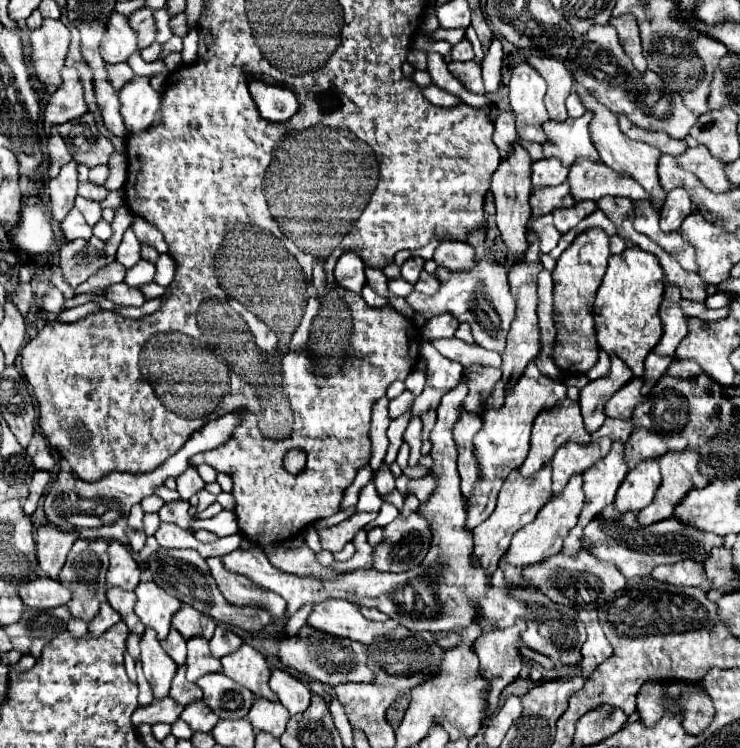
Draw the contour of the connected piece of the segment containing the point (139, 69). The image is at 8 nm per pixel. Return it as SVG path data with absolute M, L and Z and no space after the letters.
M133 54L127 62L129 62L129 66L135 70L137 76L155 76L157 72L163 70L163 66L149 66L149 64L139 56L139 54L137 54L137 56Z

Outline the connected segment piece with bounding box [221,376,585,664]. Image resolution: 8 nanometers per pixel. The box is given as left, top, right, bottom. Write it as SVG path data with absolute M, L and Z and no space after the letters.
M461 376L459 384L449 390L437 408L437 424L431 430L433 450L431 456L435 460L429 474L437 478L437 488L431 498L421 504L421 514L427 516L433 530L433 542L423 558L423 562L407 570L403 574L379 572L379 570L353 570L347 576L335 582L321 582L317 578L299 578L293 574L285 574L271 566L263 548L249 546L239 548L221 556L221 562L243 576L249 576L255 584L265 590L271 590L285 598L287 616L293 616L297 608L303 604L321 602L325 598L345 598L357 606L377 608L389 614L395 622L409 630L429 630L429 632L461 632L469 624L481 624L483 632L491 632L493 628L507 628L515 624L517 618L525 620L527 628L521 634L523 646L537 650L553 660L563 664L581 662L581 644L585 642L585 624L579 620L577 612L571 606L555 604L545 594L535 588L505 588L505 578L501 576L501 568L489 576L477 560L473 560L473 534L465 528L465 500L459 490L459 474L457 474L457 446L453 442L453 428L461 416L463 400L467 396L467 380Z

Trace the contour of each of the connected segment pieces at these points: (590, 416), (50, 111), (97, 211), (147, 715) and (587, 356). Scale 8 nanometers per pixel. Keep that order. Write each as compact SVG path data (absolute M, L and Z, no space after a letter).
M611 354L609 374L603 378L591 380L585 388L579 390L581 414L583 414L583 420L585 420L585 426L589 432L595 432L605 422L605 418L607 418L603 414L605 400L609 400L609 396L613 392L617 392L631 378L633 378L633 372L629 372L629 368L625 368L625 364L621 364L619 356Z
M65 66L61 70L63 84L49 98L43 120L45 124L63 124L87 112L87 104L83 98L83 84L79 80L79 72L75 68Z
M77 196L75 198L75 206L79 208L79 212L85 216L85 220L89 222L89 226L93 226L95 222L101 220L101 204L95 202L95 200L89 200L89 198L83 198L83 196Z
M171 696L161 698L161 700L153 700L147 706L139 706L133 712L133 724L157 724L157 722L165 722L165 724L173 724L179 714L183 712L183 706L179 702L175 702Z
M601 228L581 232L573 244L561 254L553 270L553 300L555 300L555 326L557 342L553 360L567 374L585 374L597 362L597 332L593 320L595 292L603 280L609 258L609 236Z

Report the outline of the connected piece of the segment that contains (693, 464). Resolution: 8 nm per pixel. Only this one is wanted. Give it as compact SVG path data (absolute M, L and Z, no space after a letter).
M685 448L681 452L667 452L659 458L663 482L657 490L657 496L653 498L653 504L649 504L649 508L643 508L637 516L641 526L671 518L673 506L677 506L691 488L703 488L709 484L711 478L699 470L699 462L701 454L691 448Z

